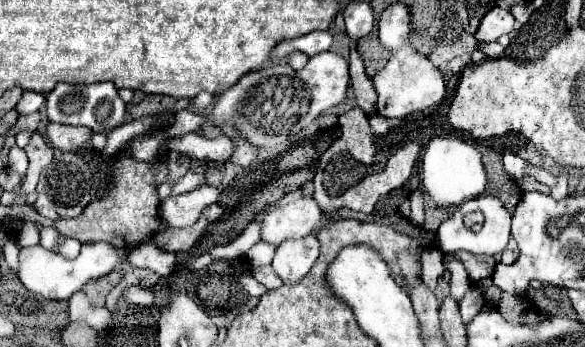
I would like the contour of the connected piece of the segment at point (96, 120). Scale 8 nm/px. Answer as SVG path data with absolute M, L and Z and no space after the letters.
M59 83L47 95L47 117L51 123L67 123L67 125L85 125L95 133L109 133L125 119L125 103L121 101L113 83L91 83L91 85L71 85Z

